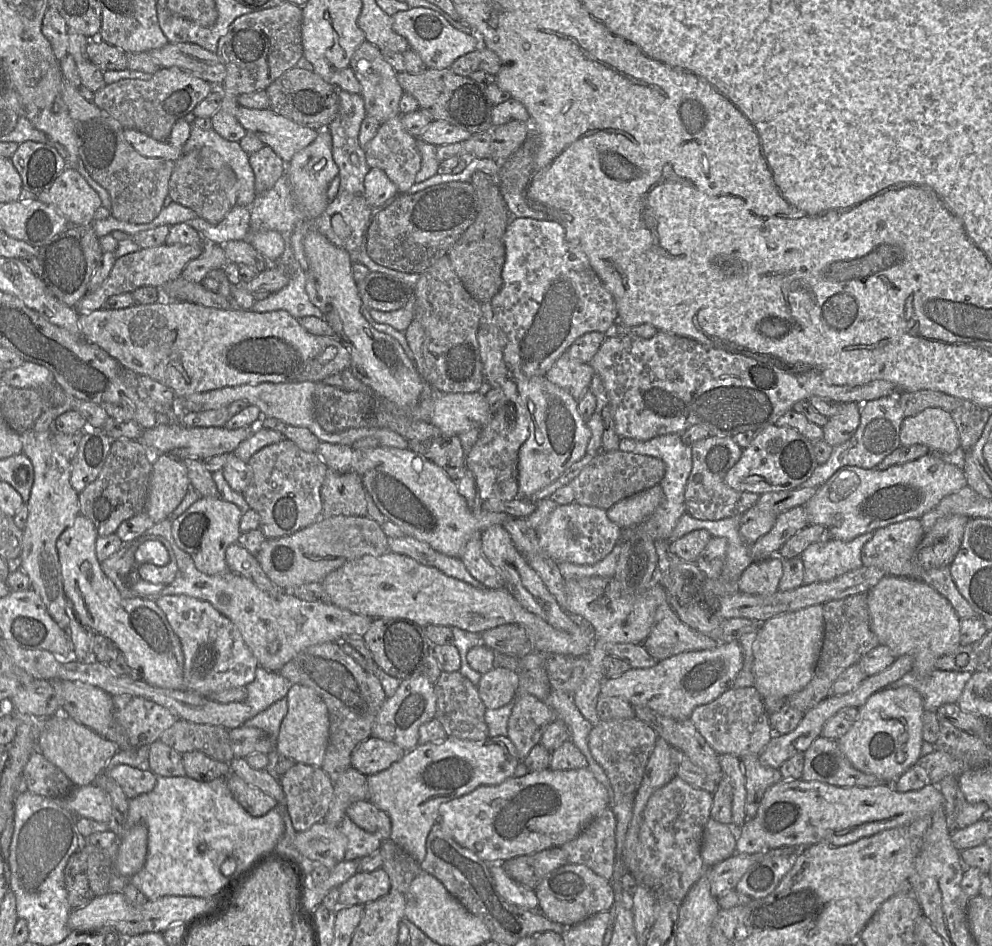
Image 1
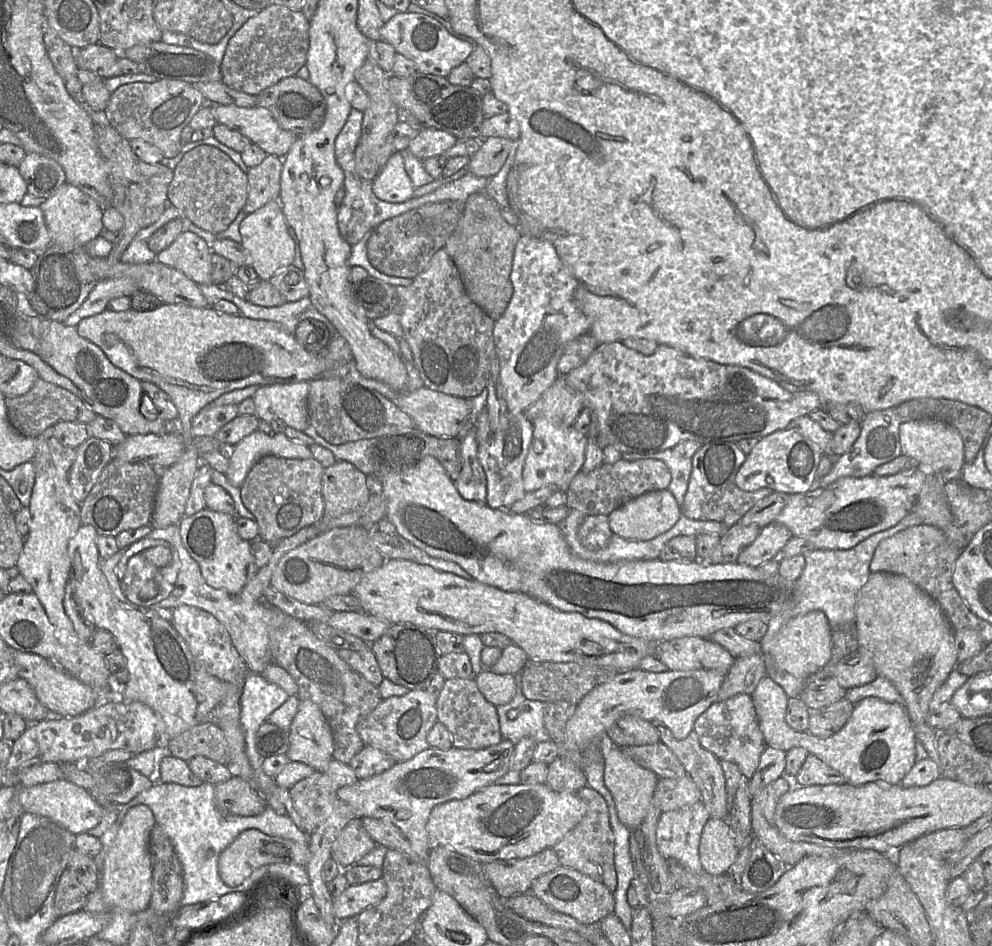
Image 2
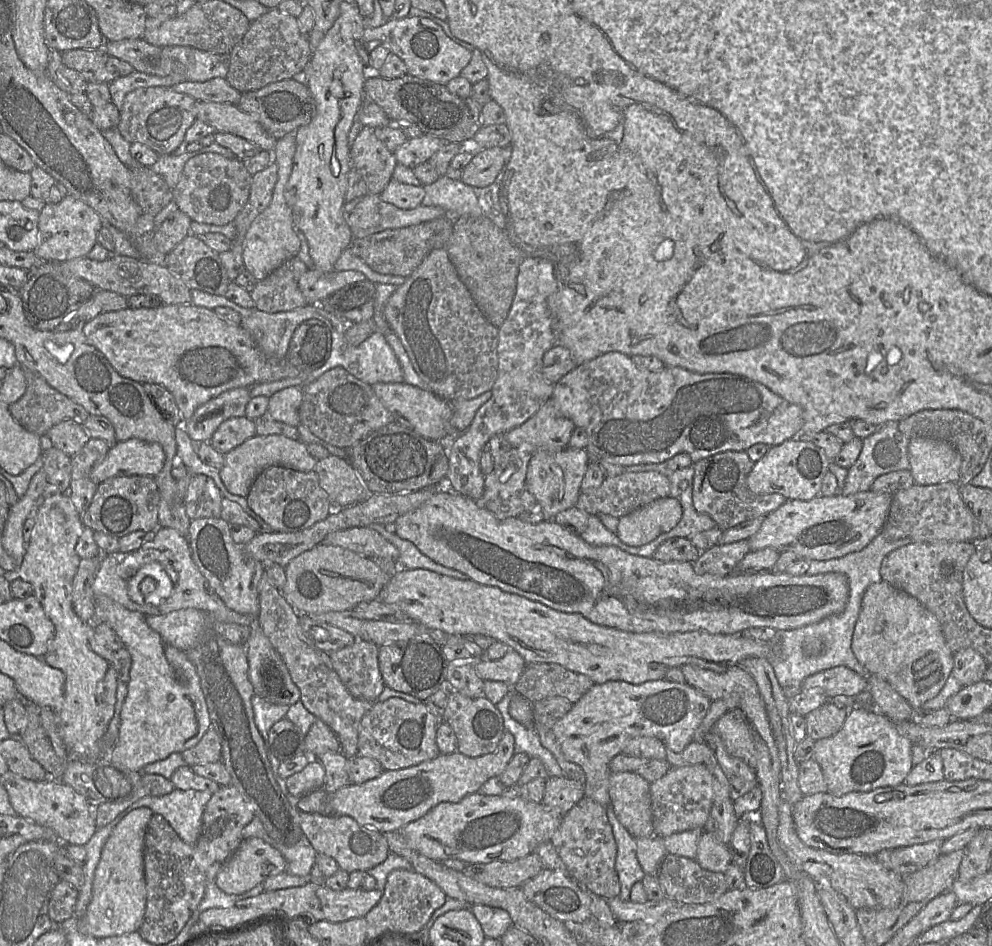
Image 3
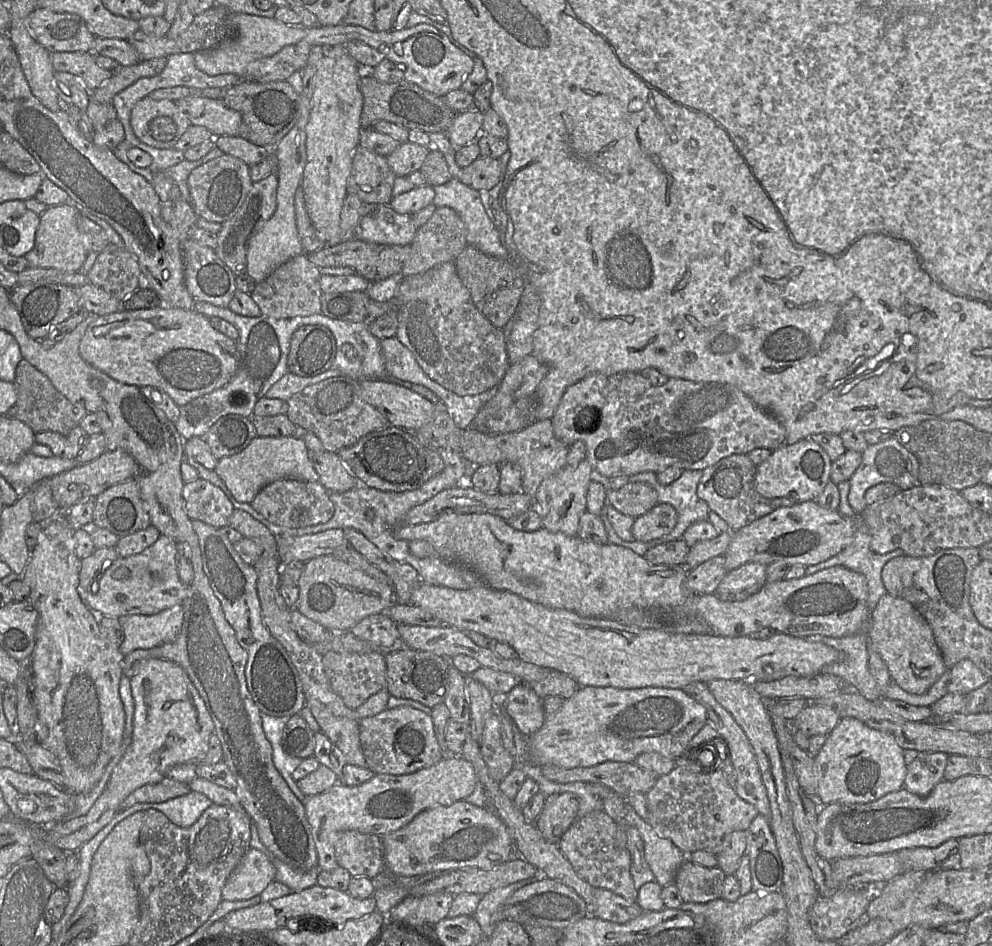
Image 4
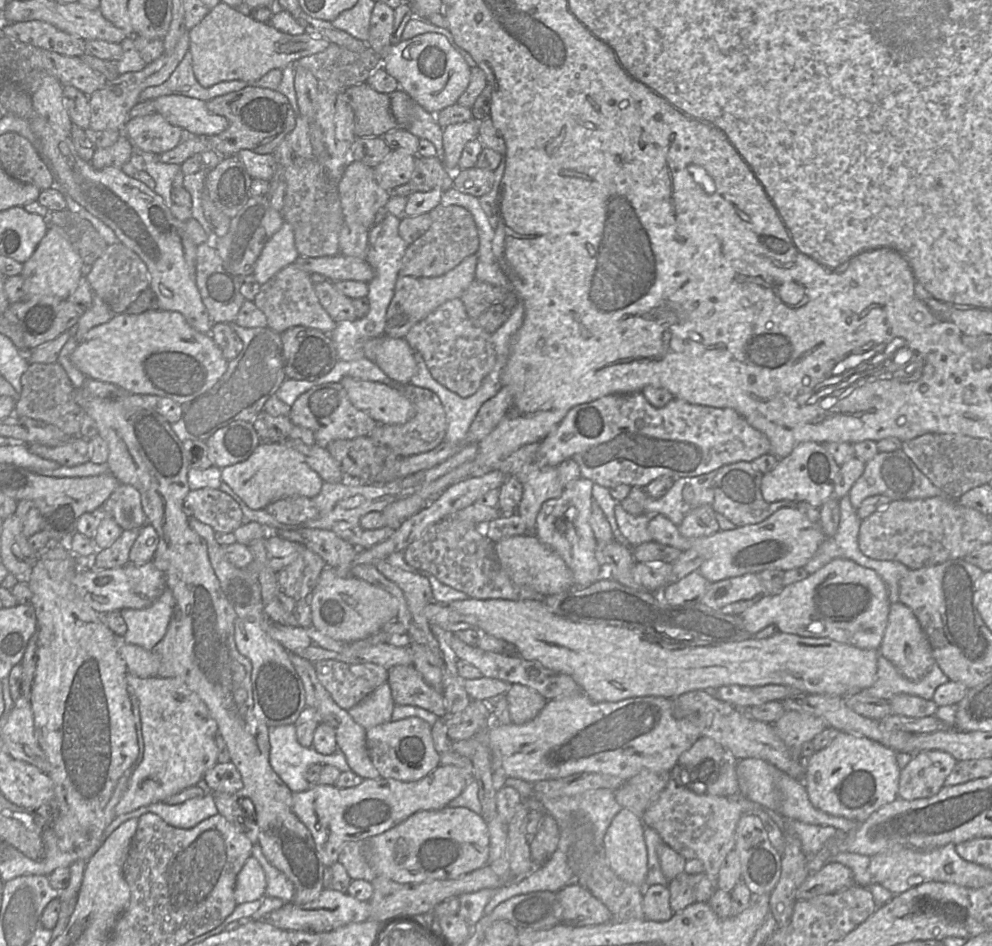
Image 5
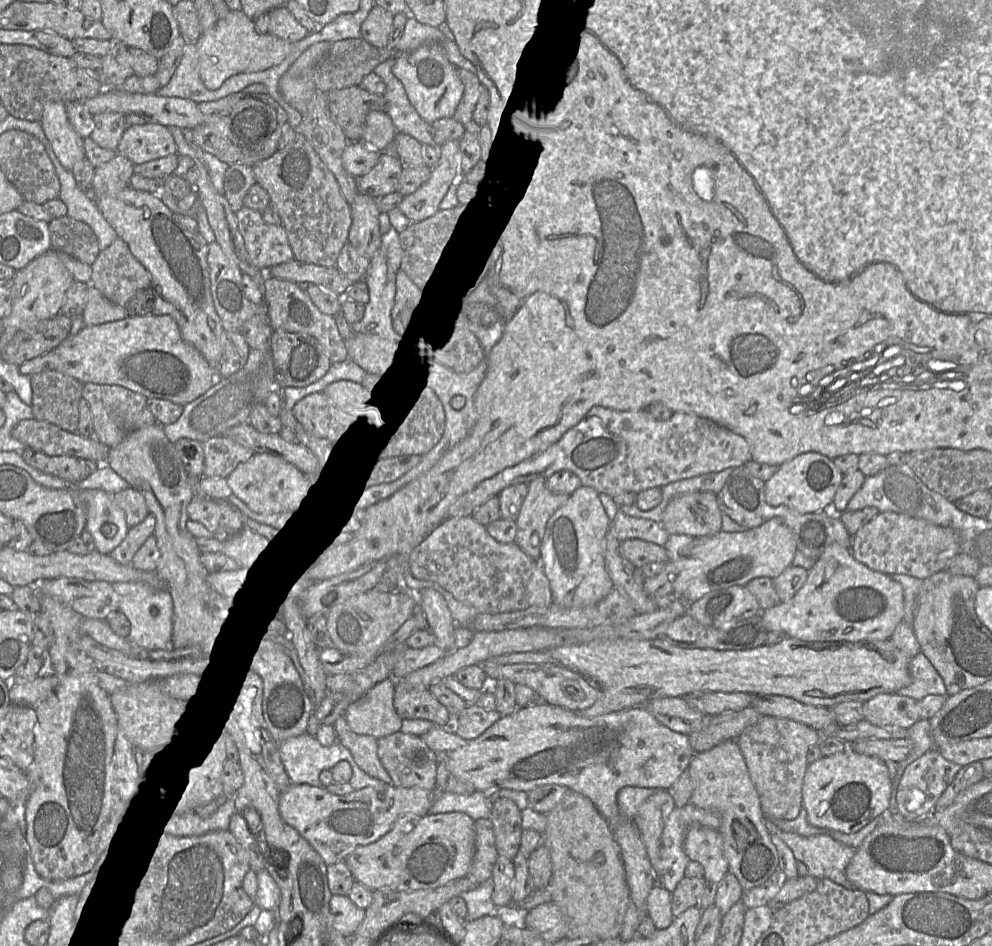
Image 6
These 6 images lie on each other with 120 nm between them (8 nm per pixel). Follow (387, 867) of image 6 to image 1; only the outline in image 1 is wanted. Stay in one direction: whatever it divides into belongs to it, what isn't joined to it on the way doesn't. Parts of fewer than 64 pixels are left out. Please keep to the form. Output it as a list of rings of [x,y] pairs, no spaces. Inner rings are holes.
[[[552,770],[530,772],[522,777],[509,778],[499,785],[476,788],[469,794],[443,803],[439,819],[444,831],[461,846],[474,852],[480,859],[491,864],[504,862],[543,850],[561,847],[575,838],[582,829],[604,809],[610,807],[610,794],[589,770]]]

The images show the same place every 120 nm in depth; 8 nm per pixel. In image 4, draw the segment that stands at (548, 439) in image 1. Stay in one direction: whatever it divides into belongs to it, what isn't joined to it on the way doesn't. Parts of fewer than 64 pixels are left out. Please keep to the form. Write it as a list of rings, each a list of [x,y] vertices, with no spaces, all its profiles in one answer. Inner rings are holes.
[[[584,459],[577,466],[566,465],[542,481],[535,495],[535,507],[541,515],[543,528],[550,532],[578,535],[580,517],[587,511],[586,497],[593,472],[591,464]]]

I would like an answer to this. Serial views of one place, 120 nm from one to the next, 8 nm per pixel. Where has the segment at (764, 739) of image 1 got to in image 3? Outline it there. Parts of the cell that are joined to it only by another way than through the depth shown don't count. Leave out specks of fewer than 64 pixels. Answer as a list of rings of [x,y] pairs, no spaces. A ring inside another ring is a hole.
[[[733,708],[722,715],[712,731],[721,738],[730,755],[741,758],[756,771],[757,756],[753,734],[740,708]]]

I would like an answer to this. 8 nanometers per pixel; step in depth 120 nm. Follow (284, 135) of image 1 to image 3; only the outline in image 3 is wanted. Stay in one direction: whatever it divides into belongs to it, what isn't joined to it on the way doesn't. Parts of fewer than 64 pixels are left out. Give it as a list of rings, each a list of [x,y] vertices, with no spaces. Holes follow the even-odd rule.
[[[196,101],[196,119],[213,126],[217,132],[242,137],[262,150],[273,152],[277,139],[269,135],[259,121],[237,105]]]

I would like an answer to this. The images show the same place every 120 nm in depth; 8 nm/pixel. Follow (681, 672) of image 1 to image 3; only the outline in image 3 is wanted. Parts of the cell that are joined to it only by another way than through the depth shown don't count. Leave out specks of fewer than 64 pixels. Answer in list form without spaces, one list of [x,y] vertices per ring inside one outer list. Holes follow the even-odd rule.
[[[661,680],[631,684],[607,681],[594,684],[571,710],[553,726],[553,732],[566,760],[579,765],[585,773],[585,796],[608,806],[609,768],[611,760],[627,741],[639,736],[651,736],[663,741],[666,748],[681,752],[693,740],[695,732],[711,705],[711,700],[685,683]]]

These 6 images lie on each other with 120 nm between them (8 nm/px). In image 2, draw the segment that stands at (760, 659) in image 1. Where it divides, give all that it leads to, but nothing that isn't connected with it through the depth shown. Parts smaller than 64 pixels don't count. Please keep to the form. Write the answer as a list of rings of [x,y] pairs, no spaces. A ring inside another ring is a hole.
[[[814,610],[792,618],[786,625],[766,644],[766,650],[761,642],[762,656],[771,656],[780,669],[799,678],[808,678],[822,669],[831,658],[832,629],[828,618],[821,610]]]

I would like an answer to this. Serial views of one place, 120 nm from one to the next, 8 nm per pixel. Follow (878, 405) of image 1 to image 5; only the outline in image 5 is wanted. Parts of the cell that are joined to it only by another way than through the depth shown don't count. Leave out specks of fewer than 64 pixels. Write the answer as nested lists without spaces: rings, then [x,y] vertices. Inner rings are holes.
[[[901,449],[893,452],[877,453],[875,457],[865,463],[863,474],[849,491],[850,502],[855,509],[859,508],[864,499],[874,495],[884,495],[892,501],[942,497],[959,503],[958,499],[949,497],[940,488],[935,486]]]

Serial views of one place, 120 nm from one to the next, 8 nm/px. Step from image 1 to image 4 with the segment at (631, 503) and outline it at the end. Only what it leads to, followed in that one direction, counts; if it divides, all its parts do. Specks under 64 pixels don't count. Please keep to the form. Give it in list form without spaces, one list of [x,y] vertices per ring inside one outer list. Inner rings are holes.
[[[658,503],[635,518],[632,534],[636,541],[648,542],[669,534],[678,521],[676,509],[668,503]]]

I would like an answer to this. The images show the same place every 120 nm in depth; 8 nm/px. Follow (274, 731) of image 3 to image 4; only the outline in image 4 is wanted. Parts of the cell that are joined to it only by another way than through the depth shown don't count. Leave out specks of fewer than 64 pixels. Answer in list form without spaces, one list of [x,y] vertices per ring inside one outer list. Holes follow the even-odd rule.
[[[298,714],[291,716],[282,732],[283,751],[293,757],[305,759],[314,755],[314,732]]]

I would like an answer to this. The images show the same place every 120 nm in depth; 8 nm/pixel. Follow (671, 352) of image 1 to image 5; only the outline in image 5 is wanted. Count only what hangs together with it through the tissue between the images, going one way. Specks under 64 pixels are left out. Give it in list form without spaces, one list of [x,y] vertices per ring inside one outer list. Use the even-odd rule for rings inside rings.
[[[642,392],[629,394],[612,394],[601,397],[592,402],[579,404],[571,408],[563,420],[540,442],[537,452],[537,461],[544,465],[558,467],[564,460],[573,459],[580,467],[581,477],[591,480],[593,483],[611,489],[619,484],[627,484],[631,487],[646,487],[653,480],[669,476],[673,479],[681,477],[694,477],[718,470],[724,465],[748,461],[751,462],[759,456],[769,453],[770,442],[765,434],[752,427],[738,412],[732,408],[716,408],[704,405],[691,404],[686,401],[673,398],[667,405],[661,408],[651,405]]]

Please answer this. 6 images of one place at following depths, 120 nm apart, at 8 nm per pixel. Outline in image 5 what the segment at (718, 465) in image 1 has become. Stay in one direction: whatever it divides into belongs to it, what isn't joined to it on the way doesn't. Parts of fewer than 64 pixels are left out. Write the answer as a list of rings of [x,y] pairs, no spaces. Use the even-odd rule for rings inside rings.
[[[740,461],[719,468],[713,481],[714,501],[712,507],[714,511],[723,514],[737,527],[762,522],[782,507],[797,509],[811,522],[820,523],[819,508],[815,508],[807,502],[791,500],[767,502],[761,492],[762,476],[763,474],[748,461]]]

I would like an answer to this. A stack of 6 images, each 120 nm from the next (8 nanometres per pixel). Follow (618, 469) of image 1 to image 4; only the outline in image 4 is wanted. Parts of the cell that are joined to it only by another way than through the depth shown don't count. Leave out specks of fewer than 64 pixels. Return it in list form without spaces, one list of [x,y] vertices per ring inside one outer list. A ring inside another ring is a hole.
[[[630,481],[618,490],[610,490],[607,500],[620,513],[634,518],[645,514],[659,503],[658,493],[653,487]]]

